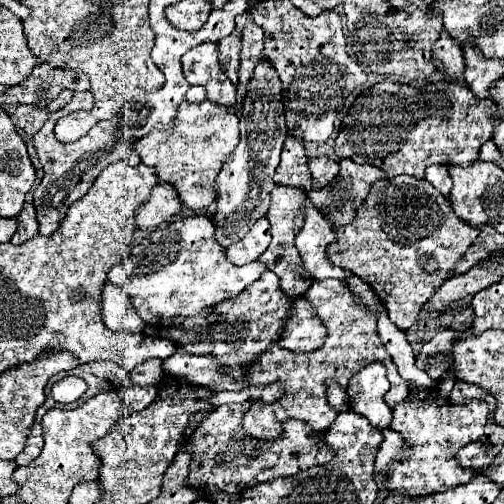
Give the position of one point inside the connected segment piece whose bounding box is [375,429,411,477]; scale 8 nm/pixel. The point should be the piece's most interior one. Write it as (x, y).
(393, 447)

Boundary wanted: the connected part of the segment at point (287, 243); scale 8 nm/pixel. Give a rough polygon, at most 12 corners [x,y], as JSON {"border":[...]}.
{"border":[[277,185],[267,219],[271,243],[261,261],[281,289],[301,297],[313,283],[293,243],[305,191]]}

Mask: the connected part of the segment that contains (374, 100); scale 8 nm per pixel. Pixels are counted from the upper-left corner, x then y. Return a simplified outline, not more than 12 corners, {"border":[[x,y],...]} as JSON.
{"border":[[379,81],[335,155],[387,177],[469,167],[495,105],[465,83]]}

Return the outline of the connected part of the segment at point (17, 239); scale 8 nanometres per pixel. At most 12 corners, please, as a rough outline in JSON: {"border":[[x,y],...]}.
{"border":[[25,205],[17,215],[19,229],[11,237],[15,245],[39,235],[37,213]]}

